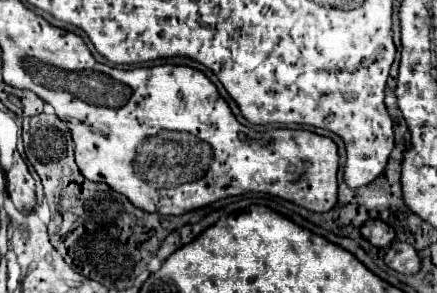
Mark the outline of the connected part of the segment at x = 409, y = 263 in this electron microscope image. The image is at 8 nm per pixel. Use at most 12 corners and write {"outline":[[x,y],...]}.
{"outline":[[396,242],[384,262],[400,274],[416,274],[420,258],[412,244]]}

